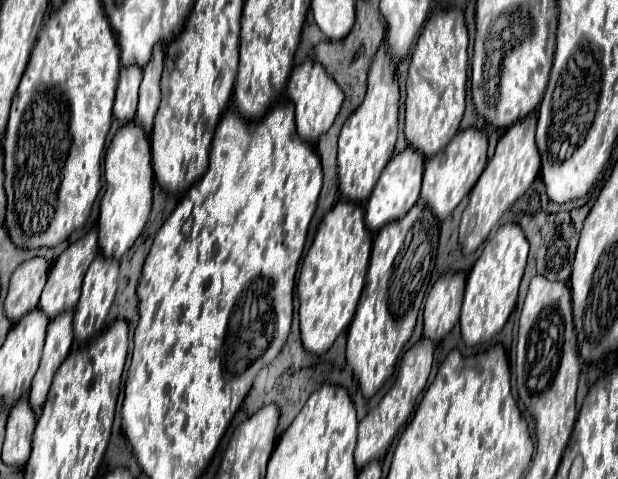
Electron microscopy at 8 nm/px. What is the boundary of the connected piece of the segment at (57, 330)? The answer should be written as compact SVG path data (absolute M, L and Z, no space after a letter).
M65 311L49 321L41 365L31 383L31 407L37 415L45 403L47 387L51 387L51 379L55 371L59 369L59 365L63 363L63 359L71 349L71 343L73 343L71 323L73 323L73 311Z

